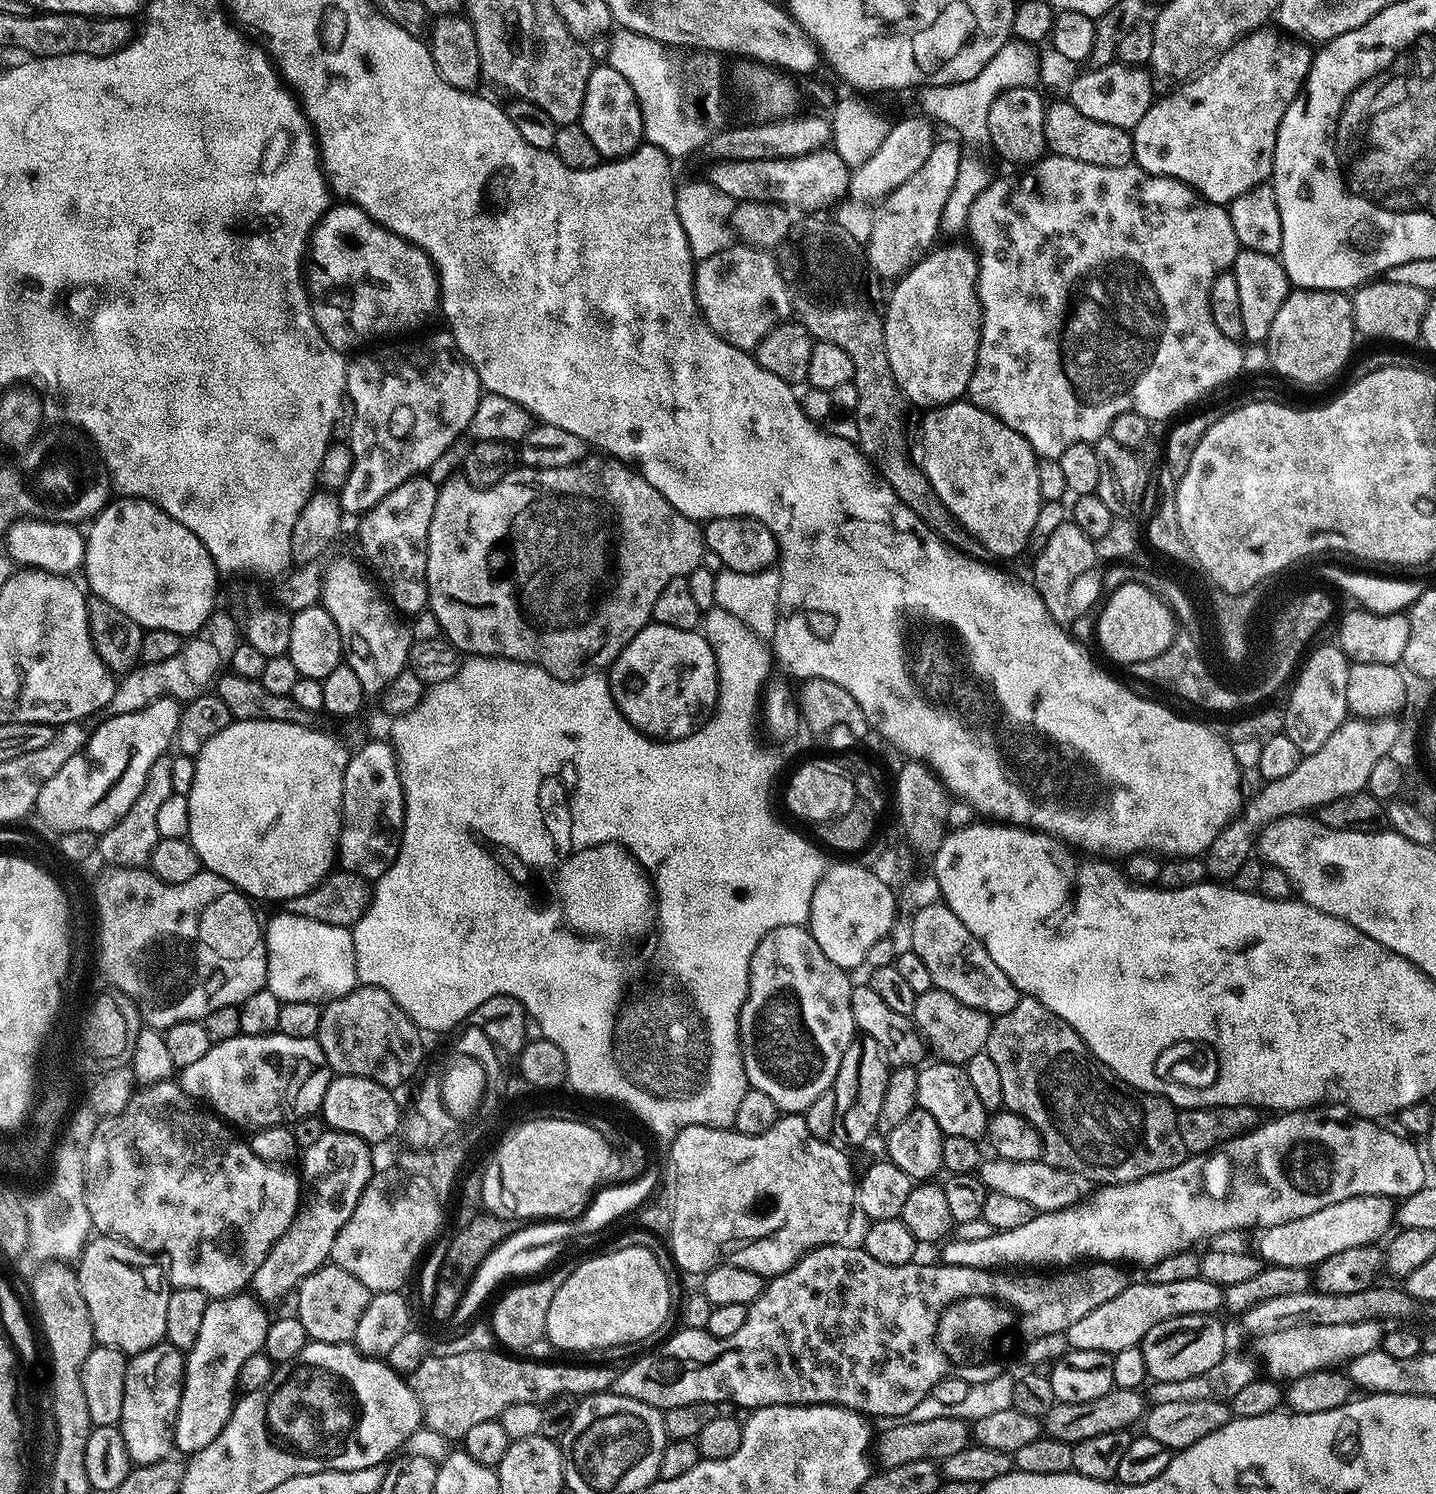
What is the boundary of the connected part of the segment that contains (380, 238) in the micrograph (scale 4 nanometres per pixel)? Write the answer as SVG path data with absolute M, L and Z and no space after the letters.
M340 202L340 205L331 207L325 212L324 217L316 223L310 237L308 251L306 253L306 287L309 297L312 301L312 317L314 322L328 342L334 346L339 352L348 354L359 344L364 344L367 340L372 340L375 336L388 336L396 338L399 332L412 332L415 328L420 328L432 315L437 315L440 307L440 276L436 273L436 266L428 256L427 252L423 252L418 245L410 243L408 240L403 240L398 234L394 234L390 230L386 230L378 222L374 222L364 213L357 204Z

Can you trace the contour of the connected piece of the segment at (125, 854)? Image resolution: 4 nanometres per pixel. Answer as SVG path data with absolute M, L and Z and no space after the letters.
M165 754L150 766L150 774L146 778L146 786L142 786L142 794L134 801L134 806L122 814L122 818L110 830L99 833L98 856L105 860L105 865L113 868L142 868L151 861L154 846L161 840L158 834L158 810L165 804L166 798L173 796L170 786L170 766L172 756Z

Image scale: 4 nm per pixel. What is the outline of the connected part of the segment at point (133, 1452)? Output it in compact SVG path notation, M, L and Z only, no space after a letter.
M167 1342L155 1344L150 1350L142 1350L129 1359L126 1390L122 1394L122 1418L118 1427L133 1465L160 1463L173 1455L185 1363L185 1353Z

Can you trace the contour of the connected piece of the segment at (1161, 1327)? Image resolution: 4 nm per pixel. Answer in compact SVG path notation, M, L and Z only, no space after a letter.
M1215 1315L1179 1316L1158 1322L1138 1347L1146 1358L1146 1370L1153 1381L1182 1382L1182 1378L1195 1378L1206 1370L1218 1366L1225 1356L1224 1324Z

